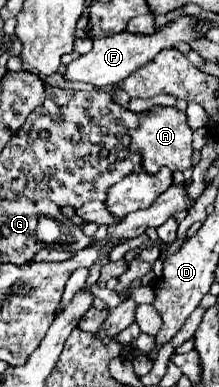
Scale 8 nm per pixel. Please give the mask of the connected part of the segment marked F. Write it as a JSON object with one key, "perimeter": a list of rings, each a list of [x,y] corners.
{"perimeter":[[[180,17],[178,21],[172,21],[168,27],[164,27],[164,31],[156,31],[156,33],[146,35],[146,37],[132,35],[128,31],[116,33],[110,37],[96,37],[92,51],[84,53],[76,61],[72,61],[66,67],[66,71],[62,73],[62,77],[64,77],[64,81],[84,81],[84,83],[92,83],[94,87],[106,87],[112,83],[120,83],[134,69],[142,67],[154,55],[158,55],[158,51],[174,47],[176,41],[186,43],[188,39],[198,39],[198,31],[194,29],[198,23],[202,23],[202,21],[196,17]]]}

